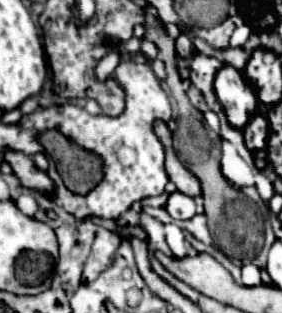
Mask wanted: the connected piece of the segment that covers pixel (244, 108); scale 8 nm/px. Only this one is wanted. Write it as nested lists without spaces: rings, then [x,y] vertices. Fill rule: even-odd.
[[[224,64],[216,72],[214,92],[216,92],[224,112],[228,114],[228,122],[234,128],[244,128],[248,124],[248,120],[254,116],[258,100],[256,100],[254,88],[250,88],[250,84],[244,80],[242,72]]]

